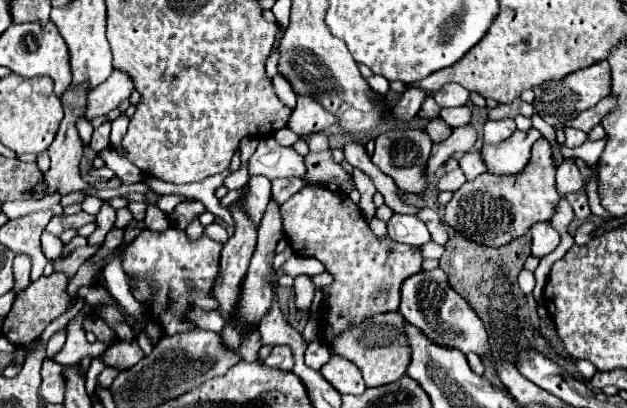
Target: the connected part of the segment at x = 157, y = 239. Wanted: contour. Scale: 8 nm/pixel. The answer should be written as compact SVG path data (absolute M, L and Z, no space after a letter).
M167 228L165 232L153 232L153 230L143 230L123 252L115 252L115 254L123 254L123 270L127 276L135 276L135 278L145 278L151 286L157 288L155 296L153 296L153 304L149 308L149 314L155 316L153 320L157 320L157 324L161 324L161 328L165 330L165 334L177 334L183 330L191 330L195 328L195 324L187 322L183 318L183 314L189 310L189 306L201 306L205 310L215 310L215 298L211 298L211 286L215 282L215 274L219 272L219 252L221 252L219 242L209 240L207 236L203 236L197 242L191 242L187 238L187 234L183 230L177 228Z

